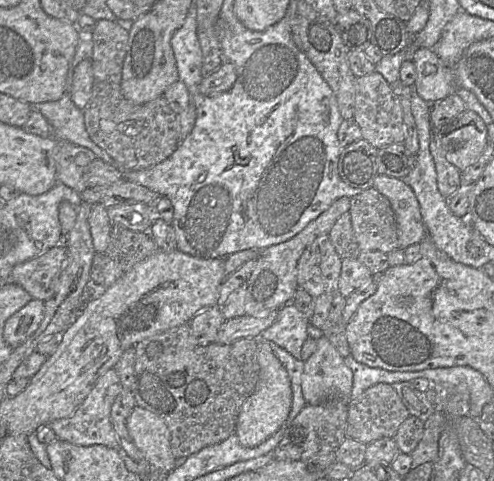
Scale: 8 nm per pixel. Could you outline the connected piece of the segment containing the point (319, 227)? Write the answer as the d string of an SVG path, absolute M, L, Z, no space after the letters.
M341 197L335 200L327 210L311 221L304 229L291 239L259 251L256 264L248 279L227 298L220 308L226 320L240 316L257 316L272 310L278 310L289 304L298 289L296 267L298 259L318 236L328 234L336 220L349 211L351 198Z

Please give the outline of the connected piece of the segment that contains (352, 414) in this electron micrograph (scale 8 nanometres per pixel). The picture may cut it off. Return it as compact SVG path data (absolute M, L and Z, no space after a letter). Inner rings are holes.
M376 384L349 401L346 437L365 445L382 438L394 438L399 427L409 416L408 410L390 384Z

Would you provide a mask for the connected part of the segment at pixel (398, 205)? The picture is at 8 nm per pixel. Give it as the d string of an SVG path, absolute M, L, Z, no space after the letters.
M381 174L375 177L373 187L390 201L396 218L400 249L420 243L426 229L412 188L402 179Z

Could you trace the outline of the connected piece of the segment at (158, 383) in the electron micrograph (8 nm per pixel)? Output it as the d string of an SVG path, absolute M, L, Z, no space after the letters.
M183 324L138 342L135 348L132 394L136 405L161 418L170 433L170 447L178 459L218 444L235 433L237 418L246 399L259 379L257 339L243 338L229 344L210 343L200 346L191 334L190 324Z

